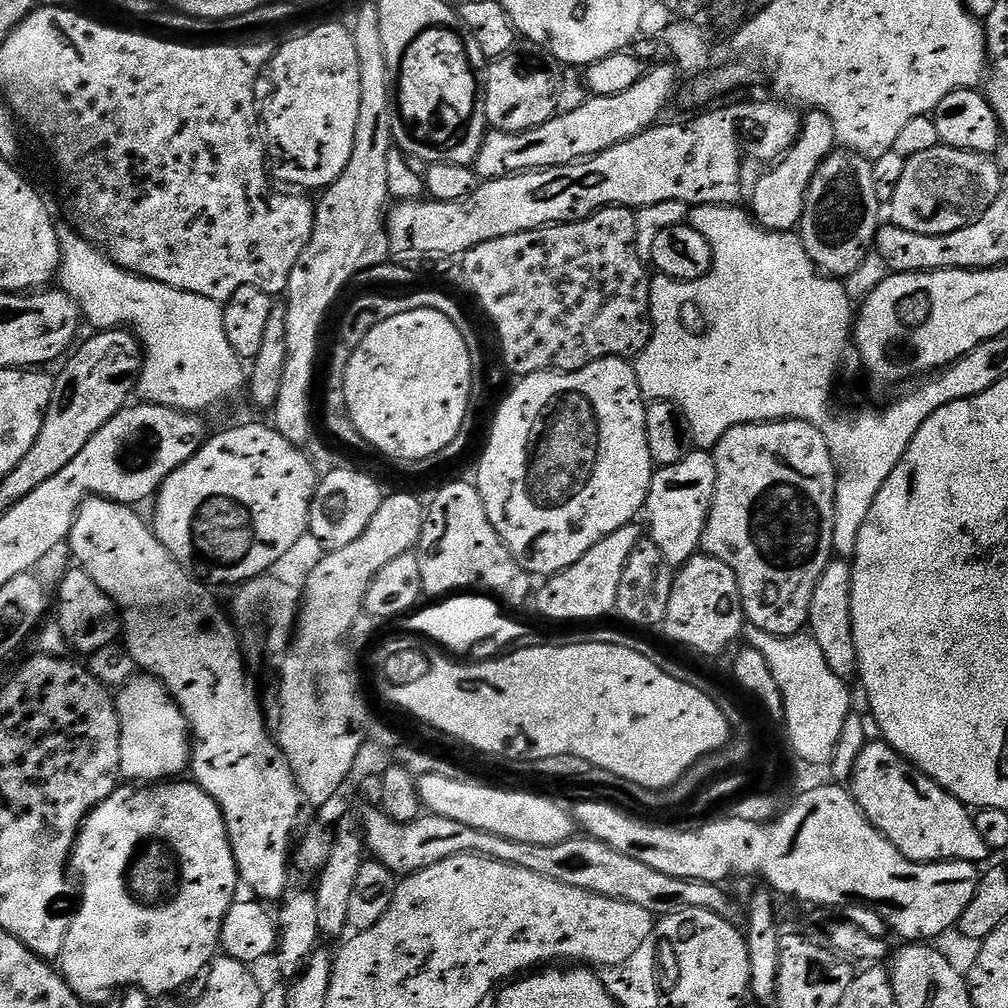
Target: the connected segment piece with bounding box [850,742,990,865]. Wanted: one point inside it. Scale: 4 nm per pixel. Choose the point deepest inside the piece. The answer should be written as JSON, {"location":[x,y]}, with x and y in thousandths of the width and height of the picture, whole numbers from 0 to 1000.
{"location":[913,812]}

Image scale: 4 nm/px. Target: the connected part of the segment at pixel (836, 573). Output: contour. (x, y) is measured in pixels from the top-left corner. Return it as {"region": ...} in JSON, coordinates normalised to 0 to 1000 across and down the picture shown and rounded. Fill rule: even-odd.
{"region":[[[826,554],[815,565],[815,573],[812,573],[812,581],[808,581],[808,593],[804,593],[804,609],[802,610],[804,630],[811,635],[819,652],[819,658],[831,673],[845,677],[850,674],[851,645],[847,641],[847,621],[845,620],[845,561],[840,555]]]}

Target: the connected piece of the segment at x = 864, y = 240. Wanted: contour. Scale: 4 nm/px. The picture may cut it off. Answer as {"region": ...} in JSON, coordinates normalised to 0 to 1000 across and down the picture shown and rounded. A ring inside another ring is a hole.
{"region":[[[833,145],[826,149],[812,165],[804,181],[800,192],[800,204],[792,223],[792,233],[798,242],[800,252],[818,274],[838,276],[837,274],[847,273],[856,264],[861,250],[863,254],[866,249],[869,241],[869,228],[875,221],[873,206],[875,206],[875,199],[870,196],[867,188],[865,160],[845,150],[844,147]]]}

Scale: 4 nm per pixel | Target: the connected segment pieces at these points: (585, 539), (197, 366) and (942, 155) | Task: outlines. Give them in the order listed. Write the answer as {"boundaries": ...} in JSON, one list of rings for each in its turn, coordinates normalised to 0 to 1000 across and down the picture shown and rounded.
{"boundaries":[[[[613,353],[597,355],[572,369],[532,369],[528,373],[519,374],[513,381],[516,382],[497,399],[488,417],[488,430],[484,433],[480,453],[472,464],[470,479],[476,487],[490,526],[494,526],[509,554],[529,572],[543,573],[569,562],[569,558],[593,542],[593,538],[609,530],[609,526],[617,526],[617,522],[628,519],[632,515],[631,511],[640,507],[649,467],[645,442],[641,442],[641,398],[635,390],[630,364],[622,356]]],[[[63,224],[59,227],[60,232],[60,268],[58,271],[58,282],[62,289],[79,305],[80,314],[84,318],[87,317],[92,321],[92,326],[102,327],[105,325],[113,325],[116,323],[126,323],[134,328],[136,337],[139,338],[143,346],[143,362],[139,364],[139,374],[135,378],[134,388],[139,389],[138,396],[149,401],[160,401],[166,405],[176,405],[182,409],[192,409],[195,411],[205,410],[205,405],[213,403],[217,397],[222,397],[225,393],[230,393],[234,388],[241,386],[244,381],[244,365],[240,360],[238,352],[232,347],[232,343],[228,343],[228,335],[224,335],[224,323],[220,323],[220,315],[222,314],[222,307],[215,300],[208,296],[200,296],[200,292],[188,292],[181,288],[173,288],[173,284],[165,284],[161,280],[153,280],[146,278],[144,274],[134,274],[132,270],[127,270],[124,266],[118,266],[104,250],[100,250],[98,246],[85,236],[81,236],[78,230],[70,224]]],[[[936,145],[901,156],[899,170],[891,180],[883,199],[884,221],[890,222],[895,228],[907,228],[907,232],[942,232],[962,224],[978,208],[982,208],[986,196],[990,196],[994,172],[984,158],[983,154],[974,151]]]]}

